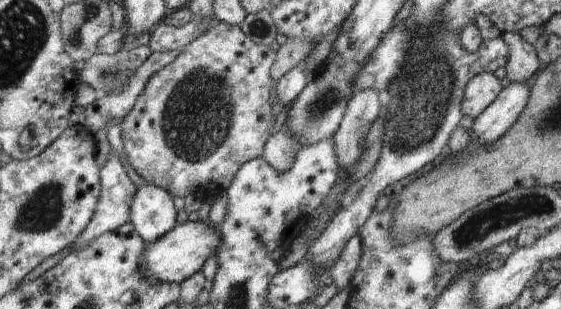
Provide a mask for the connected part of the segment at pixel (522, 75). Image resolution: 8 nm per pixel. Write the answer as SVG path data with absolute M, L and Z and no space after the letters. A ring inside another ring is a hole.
M512 32L500 33L510 50L505 65L508 81L511 84L530 84L537 71L542 68L537 51L532 44Z

